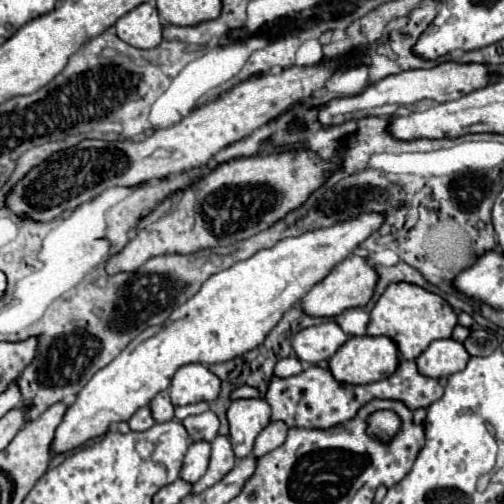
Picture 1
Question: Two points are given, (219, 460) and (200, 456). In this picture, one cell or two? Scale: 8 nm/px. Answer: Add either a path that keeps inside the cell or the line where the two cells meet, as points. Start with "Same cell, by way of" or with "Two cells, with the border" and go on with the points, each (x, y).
Two cells, with the border (193, 484), (196, 483), (196, 481), (199, 481), (206, 474), (208, 465), (210, 464), (211, 443)

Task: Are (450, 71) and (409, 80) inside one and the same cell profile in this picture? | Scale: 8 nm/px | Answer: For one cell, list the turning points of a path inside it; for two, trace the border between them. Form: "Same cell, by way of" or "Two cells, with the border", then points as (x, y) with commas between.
Same cell, by way of (429, 75)

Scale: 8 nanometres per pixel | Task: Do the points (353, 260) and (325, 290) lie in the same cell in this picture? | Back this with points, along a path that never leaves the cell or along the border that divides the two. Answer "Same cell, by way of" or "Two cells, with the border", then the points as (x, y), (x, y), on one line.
Same cell, by way of (342, 277)

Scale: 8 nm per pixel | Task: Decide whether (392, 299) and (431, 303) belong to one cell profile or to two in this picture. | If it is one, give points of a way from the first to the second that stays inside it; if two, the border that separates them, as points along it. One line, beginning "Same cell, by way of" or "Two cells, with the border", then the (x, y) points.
Same cell, by way of (419, 301)

